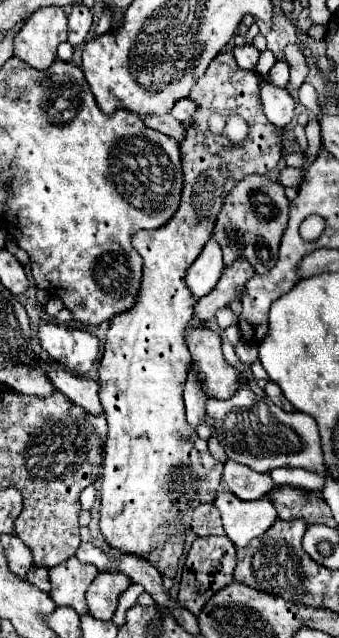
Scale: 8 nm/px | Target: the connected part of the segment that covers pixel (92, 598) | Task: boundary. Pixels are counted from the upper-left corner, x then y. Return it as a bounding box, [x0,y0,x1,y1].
[87,572,131,620]

